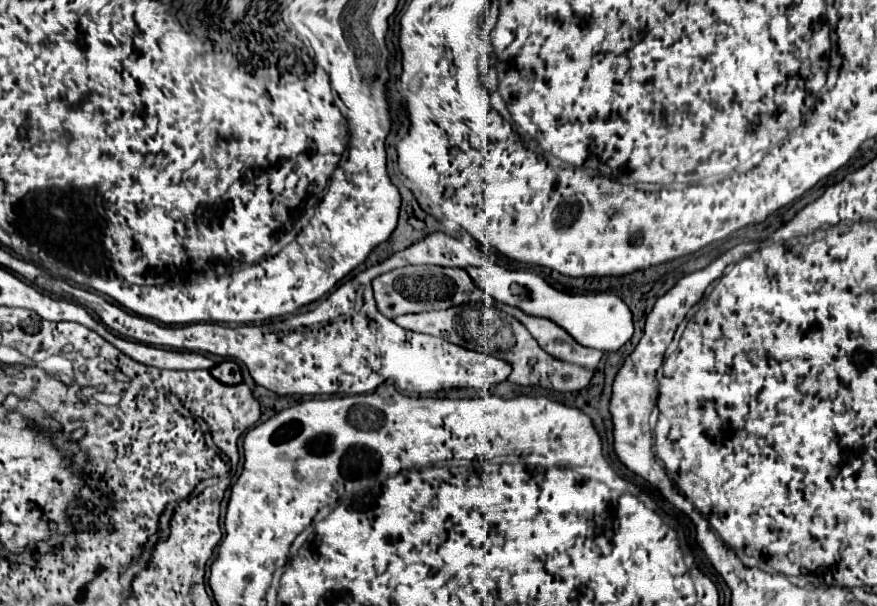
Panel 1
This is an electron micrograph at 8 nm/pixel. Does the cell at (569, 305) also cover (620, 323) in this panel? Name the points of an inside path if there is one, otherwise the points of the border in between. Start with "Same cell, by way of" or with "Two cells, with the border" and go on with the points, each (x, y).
Same cell, by way of (595, 320)

